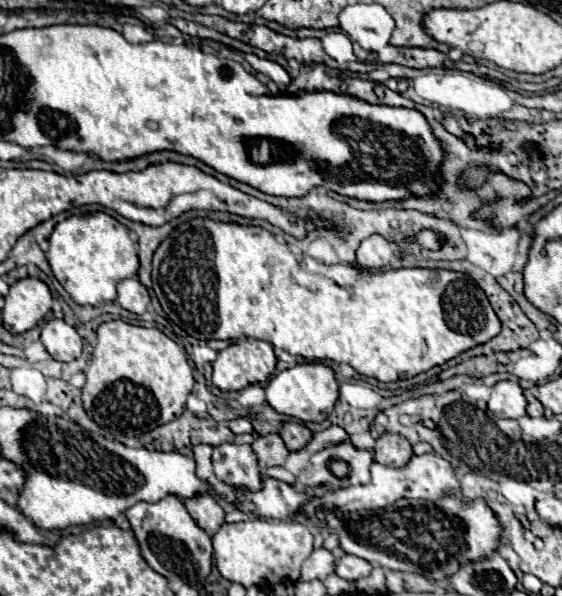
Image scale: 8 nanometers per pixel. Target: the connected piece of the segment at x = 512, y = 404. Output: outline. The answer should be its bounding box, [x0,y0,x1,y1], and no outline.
[487,381,527,419]

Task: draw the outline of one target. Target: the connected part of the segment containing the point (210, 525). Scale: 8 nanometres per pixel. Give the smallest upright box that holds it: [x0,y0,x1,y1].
[183,495,225,535]

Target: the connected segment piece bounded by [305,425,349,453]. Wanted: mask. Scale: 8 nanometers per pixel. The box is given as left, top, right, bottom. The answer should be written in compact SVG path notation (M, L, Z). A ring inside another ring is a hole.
M331 425L329 429L315 433L315 435L313 435L313 441L305 447L305 451L307 451L307 453L317 453L317 451L323 451L323 449L327 449L327 447L339 445L341 441L347 441L347 439L349 439L349 435L347 435L341 427Z

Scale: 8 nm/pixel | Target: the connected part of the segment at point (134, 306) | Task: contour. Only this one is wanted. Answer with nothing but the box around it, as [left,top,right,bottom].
[117,277,151,315]

